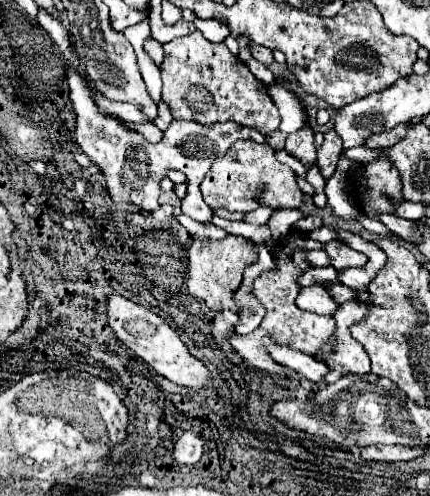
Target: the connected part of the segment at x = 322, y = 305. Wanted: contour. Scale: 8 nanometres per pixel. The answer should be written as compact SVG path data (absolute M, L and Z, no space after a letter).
M303 287L301 297L297 297L297 305L301 309L321 313L321 315L333 315L339 309L339 303L331 299L325 287Z

